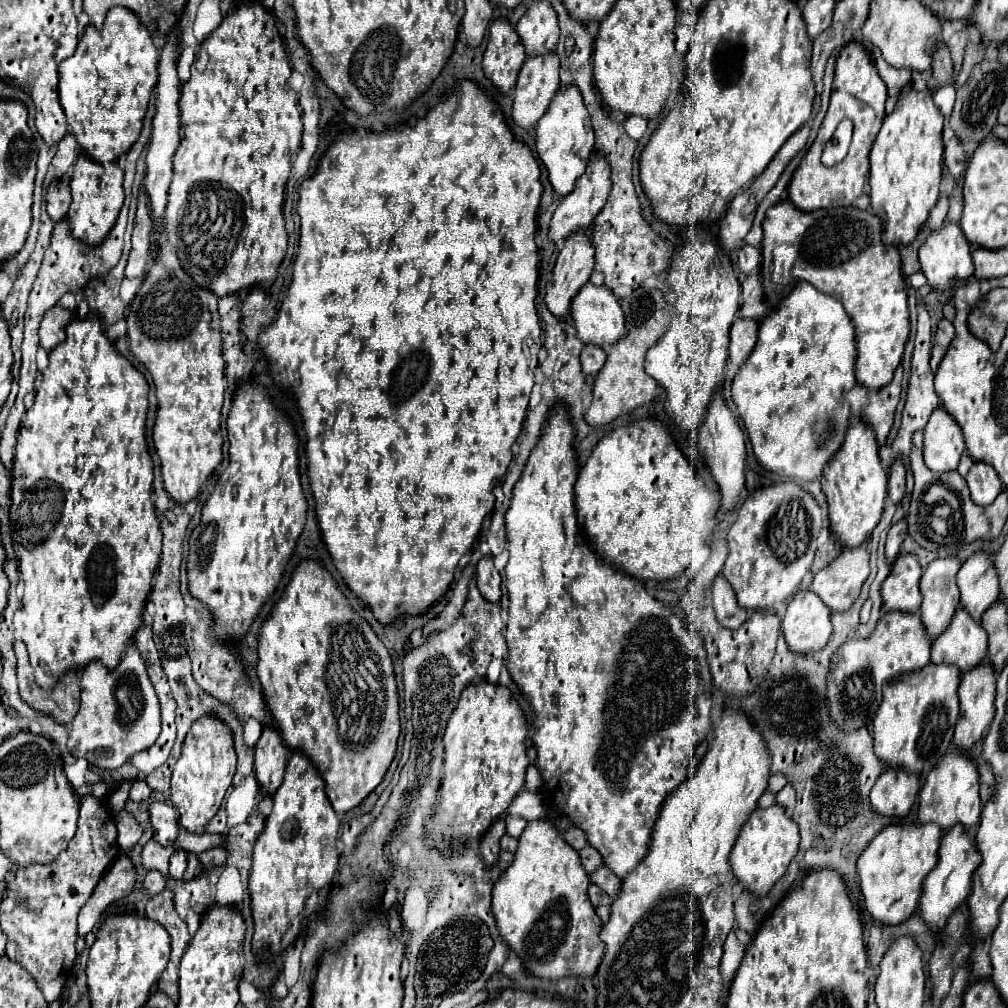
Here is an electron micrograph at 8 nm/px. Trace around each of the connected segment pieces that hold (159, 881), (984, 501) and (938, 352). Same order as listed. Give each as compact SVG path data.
M149 871L149 875L147 875L147 881L145 881L145 889L149 891L149 893L161 893L161 889L165 889L165 879L163 879L163 875L159 873L159 871Z
M973 463L971 471L967 473L967 487L971 491L971 499L977 505L989 505L995 497L1003 491L1003 483L995 469L987 463Z
M943 319L937 327L937 333L935 333L935 339L933 339L933 355L931 355L931 369L935 371L941 363L941 359L945 357L951 341L955 337L955 327L949 319Z

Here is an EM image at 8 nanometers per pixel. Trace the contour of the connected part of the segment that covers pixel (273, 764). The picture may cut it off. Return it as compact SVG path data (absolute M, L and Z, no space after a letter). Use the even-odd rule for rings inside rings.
M265 727L255 745L255 777L263 793L273 795L279 789L289 755L291 751L283 747L281 735L275 729Z

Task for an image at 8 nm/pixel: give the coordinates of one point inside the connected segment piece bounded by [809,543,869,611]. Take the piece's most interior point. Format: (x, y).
(838, 584)

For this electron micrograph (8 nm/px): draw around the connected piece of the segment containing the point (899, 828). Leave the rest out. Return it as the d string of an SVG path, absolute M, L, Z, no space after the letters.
M889 825L885 827L857 859L859 887L865 909L881 925L899 925L909 919L921 897L923 877L937 865L941 829L937 825Z

